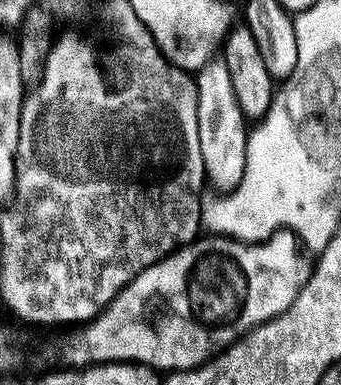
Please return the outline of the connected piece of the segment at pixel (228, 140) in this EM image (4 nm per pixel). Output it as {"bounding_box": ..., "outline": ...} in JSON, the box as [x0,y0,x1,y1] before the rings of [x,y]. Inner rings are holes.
{"bounding_box":[195,61,247,191],"outline":[[[223,61],[208,62],[195,73],[196,95],[198,99],[198,138],[201,155],[207,168],[206,180],[216,185],[216,190],[230,191],[237,188],[243,178],[243,168],[247,158],[247,119],[240,109],[230,73]]]}

